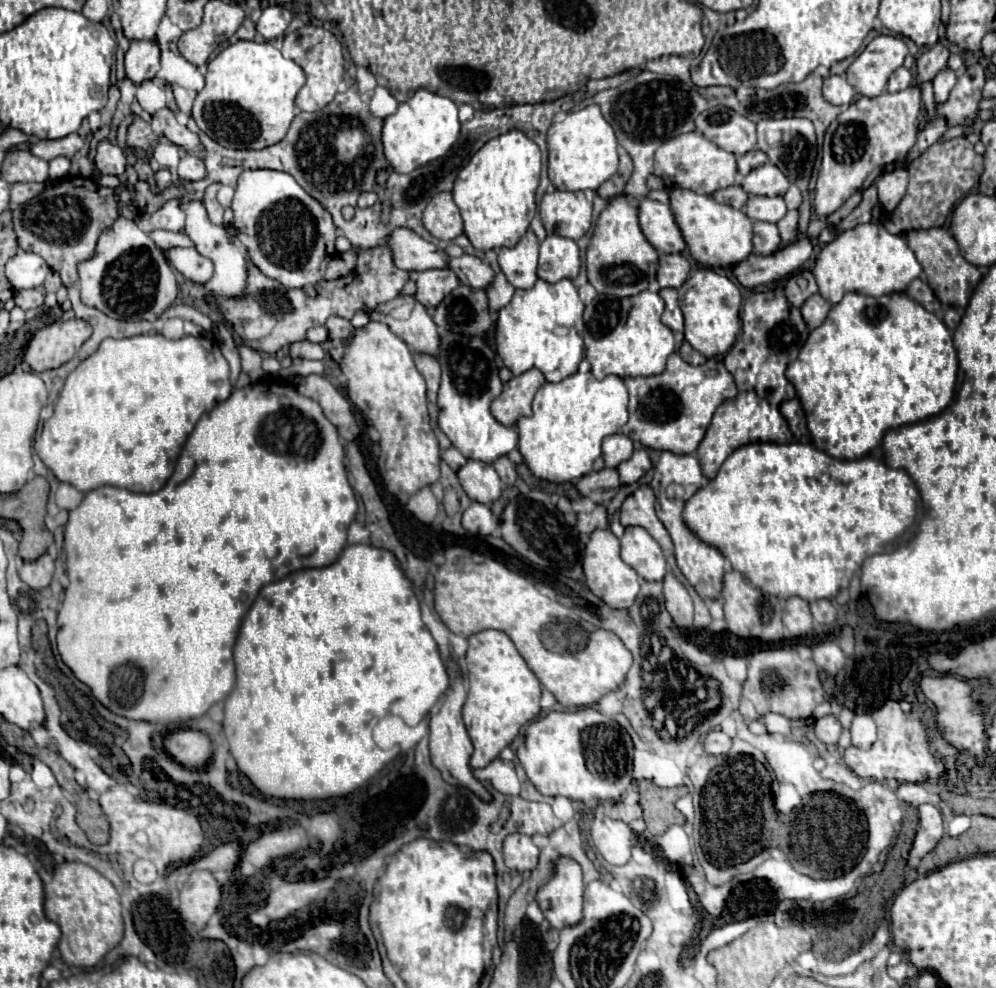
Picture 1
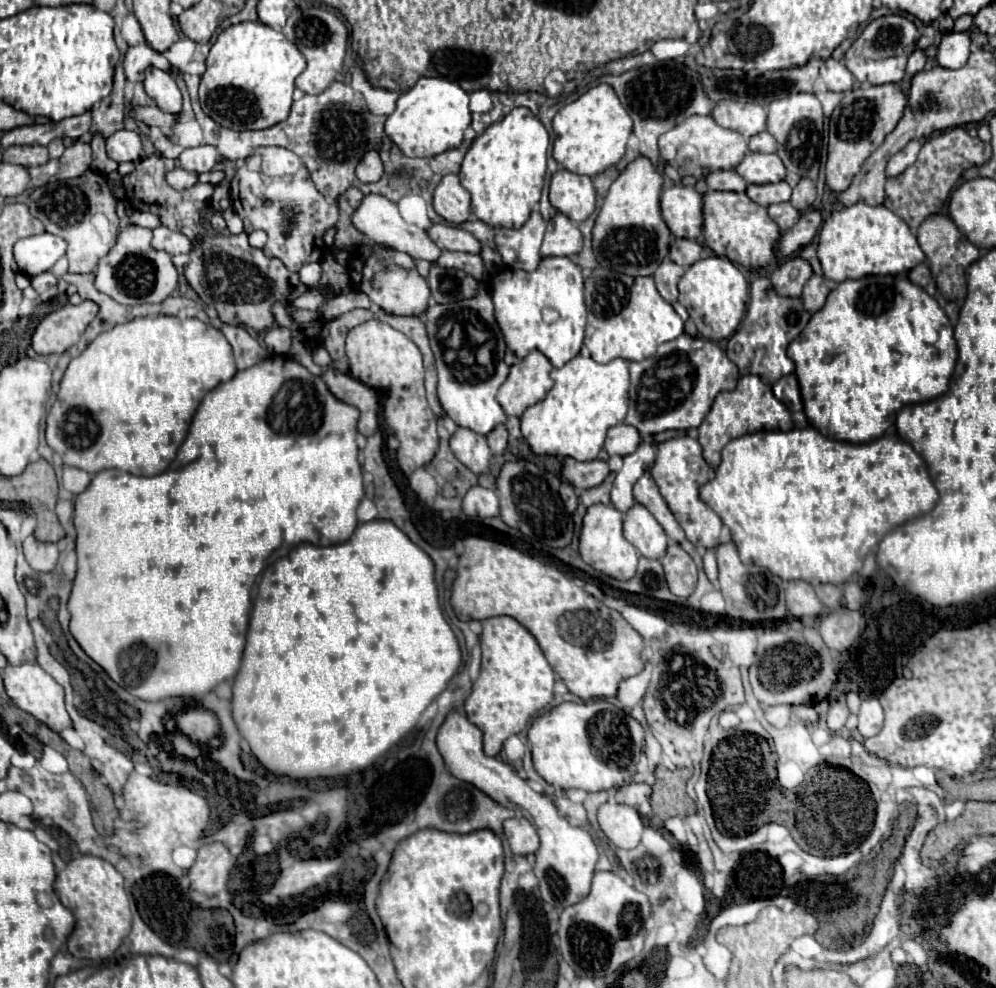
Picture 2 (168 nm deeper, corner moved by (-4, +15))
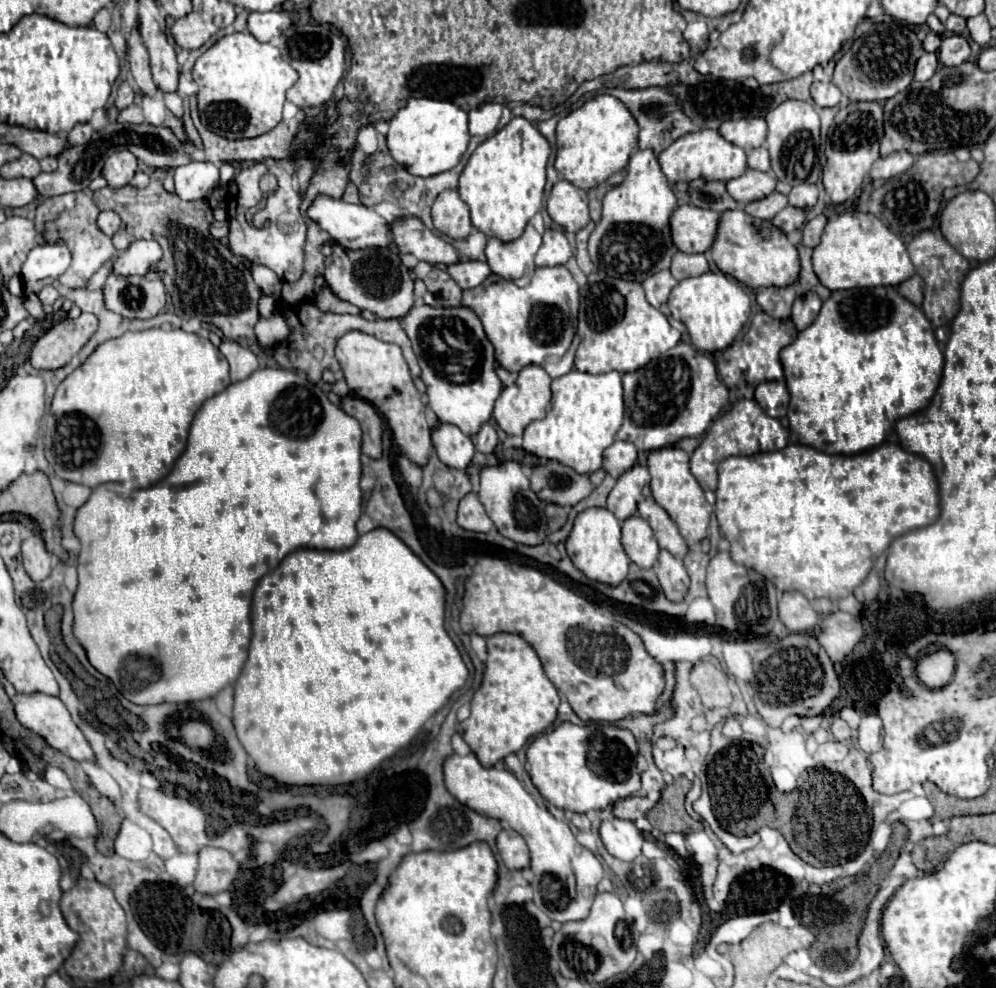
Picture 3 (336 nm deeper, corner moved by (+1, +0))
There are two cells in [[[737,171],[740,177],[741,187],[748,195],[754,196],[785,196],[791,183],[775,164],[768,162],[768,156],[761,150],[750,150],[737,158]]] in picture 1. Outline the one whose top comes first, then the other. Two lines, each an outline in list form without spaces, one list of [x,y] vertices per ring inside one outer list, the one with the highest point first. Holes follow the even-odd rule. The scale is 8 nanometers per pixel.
[[[750,150],[743,156],[739,156],[736,162],[739,177],[748,175],[752,170],[766,164],[766,162],[768,162],[768,156],[761,150]]]
[[[766,162],[740,178],[741,187],[748,195],[785,196],[791,183],[775,164]]]

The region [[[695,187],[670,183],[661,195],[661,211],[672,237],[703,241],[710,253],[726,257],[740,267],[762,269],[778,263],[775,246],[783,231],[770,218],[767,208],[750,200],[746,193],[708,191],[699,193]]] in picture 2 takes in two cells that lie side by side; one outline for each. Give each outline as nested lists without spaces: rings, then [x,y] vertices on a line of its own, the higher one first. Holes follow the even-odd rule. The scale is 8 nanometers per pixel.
[[[666,185],[661,195],[661,211],[672,237],[703,241],[705,194],[694,188]]]
[[[708,191],[704,196],[704,247],[712,249],[710,253],[726,257],[740,267],[762,269],[778,263],[775,246],[783,231],[770,218],[767,208],[750,200],[746,193],[733,191]]]

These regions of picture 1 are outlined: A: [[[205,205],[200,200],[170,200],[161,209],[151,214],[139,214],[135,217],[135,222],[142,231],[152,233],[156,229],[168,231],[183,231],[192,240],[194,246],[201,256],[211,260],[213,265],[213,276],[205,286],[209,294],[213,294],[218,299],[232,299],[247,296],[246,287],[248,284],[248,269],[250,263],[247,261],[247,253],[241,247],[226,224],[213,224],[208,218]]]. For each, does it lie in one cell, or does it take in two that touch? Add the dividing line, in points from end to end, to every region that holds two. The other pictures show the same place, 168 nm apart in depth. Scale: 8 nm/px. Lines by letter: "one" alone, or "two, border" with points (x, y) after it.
A: two, border (182, 200), (180, 202), (180, 209), (184, 215), (182, 229)

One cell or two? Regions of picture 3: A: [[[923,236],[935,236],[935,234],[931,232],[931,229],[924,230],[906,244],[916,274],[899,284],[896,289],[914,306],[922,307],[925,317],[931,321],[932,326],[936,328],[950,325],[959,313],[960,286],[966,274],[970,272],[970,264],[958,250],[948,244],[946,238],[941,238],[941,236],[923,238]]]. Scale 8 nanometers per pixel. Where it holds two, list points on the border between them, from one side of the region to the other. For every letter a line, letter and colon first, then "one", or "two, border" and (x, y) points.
A: two, border (916, 274), (923, 283), (922, 306)

